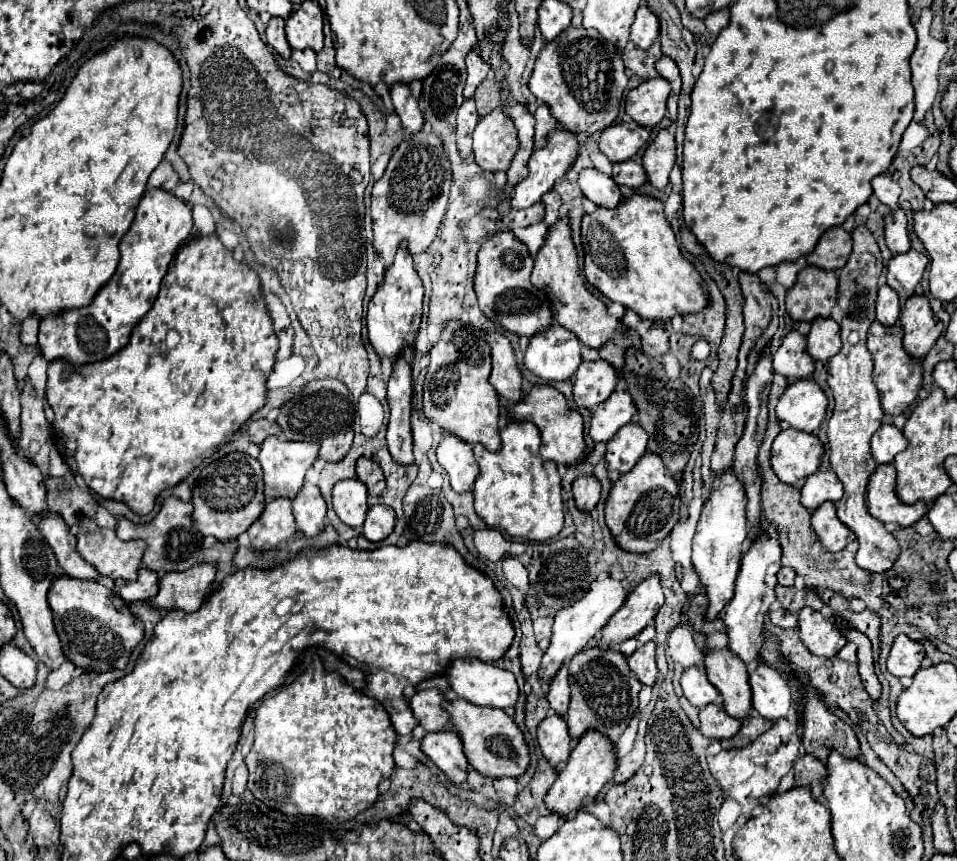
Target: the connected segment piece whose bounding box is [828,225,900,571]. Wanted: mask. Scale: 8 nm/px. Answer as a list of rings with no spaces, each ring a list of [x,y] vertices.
[[[860,225],[852,233],[854,237],[854,251],[848,259],[848,263],[840,269],[840,285],[838,285],[838,305],[842,309],[842,321],[840,321],[840,337],[842,337],[842,349],[838,355],[830,359],[828,369],[828,385],[832,389],[836,407],[828,421],[828,437],[830,437],[830,465],[832,471],[838,475],[838,479],[844,483],[844,497],[836,503],[838,507],[838,519],[850,527],[860,543],[856,553],[856,563],[866,571],[888,571],[898,553],[900,547],[892,533],[884,529],[884,523],[874,519],[868,513],[864,493],[868,477],[872,475],[876,461],[870,453],[870,437],[874,431],[882,425],[882,407],[880,397],[872,381],[872,353],[868,353],[866,337],[870,331],[870,325],[876,321],[876,297],[878,297],[878,277],[884,271],[884,263],[880,257],[880,249],[876,245],[876,239],[868,231],[866,225]]]

